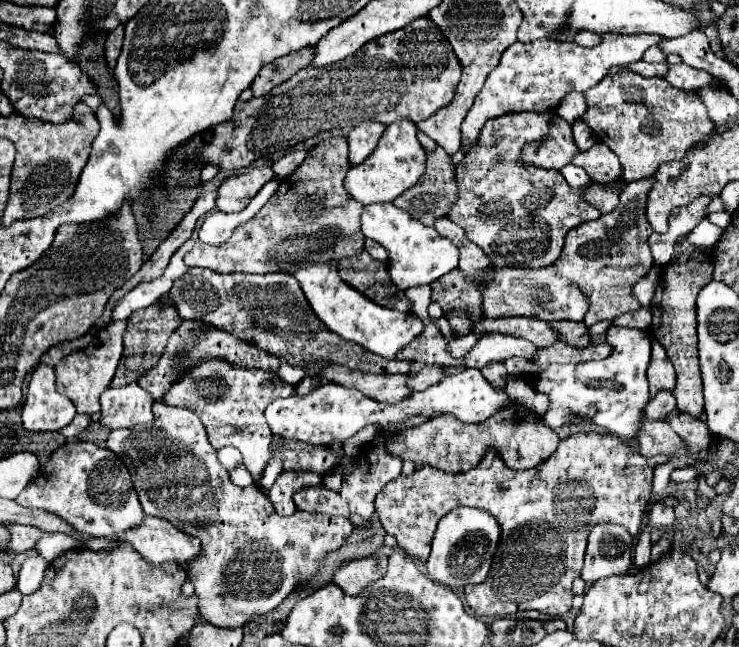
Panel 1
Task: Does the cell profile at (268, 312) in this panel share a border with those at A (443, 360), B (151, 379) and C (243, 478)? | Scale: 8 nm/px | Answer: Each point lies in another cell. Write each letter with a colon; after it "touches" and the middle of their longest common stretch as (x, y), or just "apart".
A: touches (403, 359)
B: touches (235, 335)
C: apart

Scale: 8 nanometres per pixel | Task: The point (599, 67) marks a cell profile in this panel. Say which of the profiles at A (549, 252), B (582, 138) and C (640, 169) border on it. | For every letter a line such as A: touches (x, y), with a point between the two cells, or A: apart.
A: touches (506, 114)
B: apart
C: touches (596, 84)

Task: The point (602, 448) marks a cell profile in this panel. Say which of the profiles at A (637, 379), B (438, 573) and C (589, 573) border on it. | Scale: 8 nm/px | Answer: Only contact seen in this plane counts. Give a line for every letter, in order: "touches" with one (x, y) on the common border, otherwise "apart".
A: touches (609, 433)
B: touches (492, 551)
C: touches (590, 531)

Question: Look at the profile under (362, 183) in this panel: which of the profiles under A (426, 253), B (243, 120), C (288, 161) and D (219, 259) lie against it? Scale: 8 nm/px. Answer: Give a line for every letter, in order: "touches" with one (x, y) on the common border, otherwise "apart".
A: touches (378, 202)
B: touches (402, 119)
C: apart
D: touches (348, 191)

